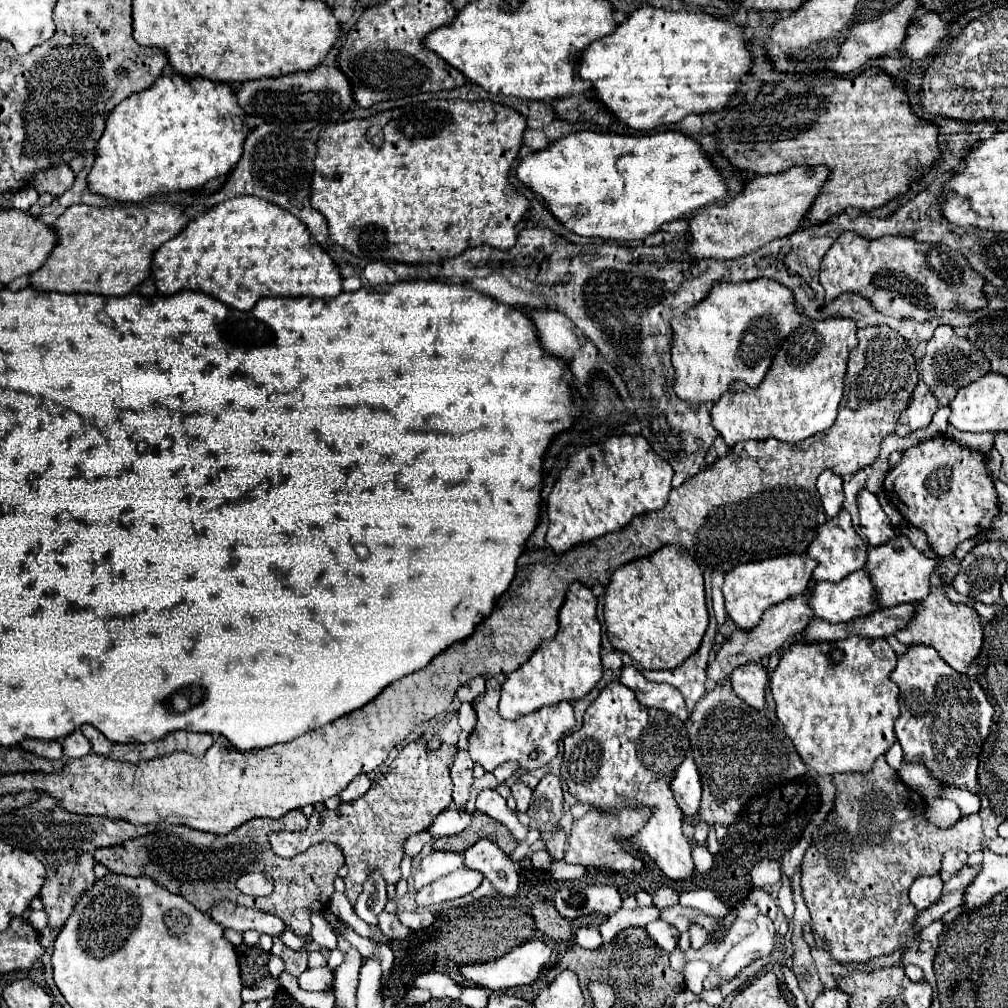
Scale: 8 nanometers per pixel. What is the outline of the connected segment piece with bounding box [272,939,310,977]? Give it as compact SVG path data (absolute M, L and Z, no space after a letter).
M274 939L272 955L278 955L278 957L284 961L286 971L288 971L290 975L298 977L298 975L304 973L306 967L308 967L308 947L310 947L310 943L306 943L300 951L292 951L292 949L284 947L280 939Z

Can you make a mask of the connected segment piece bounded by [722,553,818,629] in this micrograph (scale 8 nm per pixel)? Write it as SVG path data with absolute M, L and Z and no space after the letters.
M804 553L804 555L782 555L782 557L772 557L772 559L764 559L756 563L742 563L734 567L732 571L726 573L724 585L722 585L724 599L726 599L726 611L730 619L740 629L756 627L768 607L792 595L800 595L808 587L816 565L818 563L810 555Z

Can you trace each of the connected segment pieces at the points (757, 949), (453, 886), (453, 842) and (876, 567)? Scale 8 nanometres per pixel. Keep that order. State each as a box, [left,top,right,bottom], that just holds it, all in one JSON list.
[[704,899,778,987],[416,869,484,907],[432,811,518,855],[868,535,960,607]]

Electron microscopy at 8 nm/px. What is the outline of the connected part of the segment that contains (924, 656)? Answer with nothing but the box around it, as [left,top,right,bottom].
[892,645,992,805]

